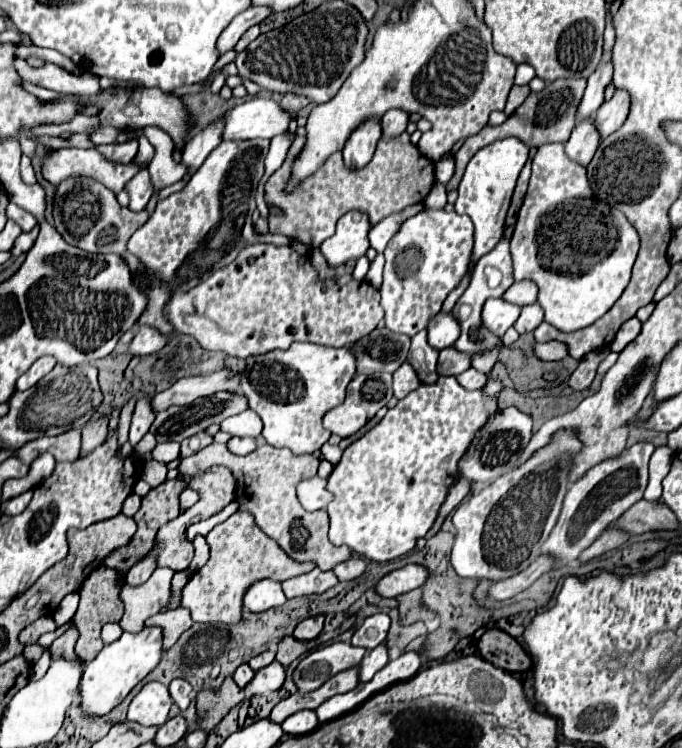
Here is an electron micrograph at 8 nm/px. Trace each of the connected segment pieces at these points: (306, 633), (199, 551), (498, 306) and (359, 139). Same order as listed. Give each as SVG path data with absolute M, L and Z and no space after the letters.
M325 615L307 617L305 621L301 621L301 623L295 627L293 637L295 637L295 639L301 639L301 641L317 639L317 635L323 631L323 621L325 621Z
M197 535L193 539L193 545L195 545L195 557L193 557L193 561L191 561L189 569L187 569L189 575L193 575L199 567L203 567L207 563L207 559L209 559L209 545L205 543L203 535Z
M497 297L497 299L487 299L487 303L483 305L483 325L497 337L503 337L505 331L517 321L521 313L519 305L511 305L505 299Z
M367 119L359 129L355 129L343 149L343 161L349 169L363 169L381 139L381 125L379 119Z

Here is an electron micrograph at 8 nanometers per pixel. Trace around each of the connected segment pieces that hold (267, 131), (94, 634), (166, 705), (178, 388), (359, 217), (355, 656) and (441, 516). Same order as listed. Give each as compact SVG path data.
M253 97L227 113L223 113L223 141L243 141L243 139L273 139L285 133L289 121L295 113L283 111L273 99Z
M99 565L83 583L83 587L79 589L79 595L81 595L81 603L79 603L79 609L77 613L71 617L71 621L67 623L69 627L75 627L79 631L79 639L77 639L77 655L89 663L91 659L97 657L97 653L101 651L103 647L103 639L101 639L101 627L103 623L109 619L115 619L119 621L121 615L124 613L124 605L119 599L119 591L123 587L123 577L121 573L117 571L111 571L109 567L103 567Z
M157 681L145 683L129 705L127 721L135 721L145 727L149 725L161 727L167 721L171 705L173 701L171 701L169 689L163 683L157 683Z
M225 369L201 377L183 377L173 383L167 391L155 395L151 399L151 407L155 413L159 413L171 405L187 405L197 397L213 395L217 391L239 391L239 377L229 379Z
M351 211L337 221L337 233L325 239L319 251L325 255L329 267L339 267L349 259L359 259L369 249L367 231L369 219L361 211Z
M331 643L327 647L311 651L293 671L293 683L297 691L309 693L321 687L329 677L339 671L351 669L361 663L365 649L353 647L349 643Z
M459 479L451 489L449 489L449 493L447 493L447 499L445 499L445 503L443 503L443 507L440 508L437 519L435 520L433 527L431 527L431 531L427 531L427 535L425 535L425 539L428 540L431 538L431 535L435 535L441 529L441 526L445 520L445 517L451 513L451 509L453 507L457 507L465 497L467 497L467 493L469 493L469 483L467 483L467 479Z

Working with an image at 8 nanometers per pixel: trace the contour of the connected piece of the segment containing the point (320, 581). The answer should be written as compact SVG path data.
M317 567L309 573L303 573L299 577L291 577L283 581L283 591L285 595L291 597L301 597L301 595L311 595L311 593L323 593L329 587L337 583L337 577L333 571L319 571Z

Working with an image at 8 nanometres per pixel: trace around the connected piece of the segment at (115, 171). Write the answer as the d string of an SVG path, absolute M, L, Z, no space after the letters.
M57 149L43 163L43 177L55 185L69 177L89 177L103 183L113 193L119 193L137 171L139 167L133 165L109 163L95 149Z

